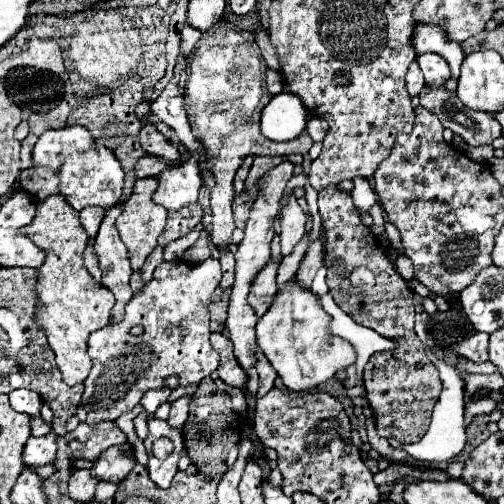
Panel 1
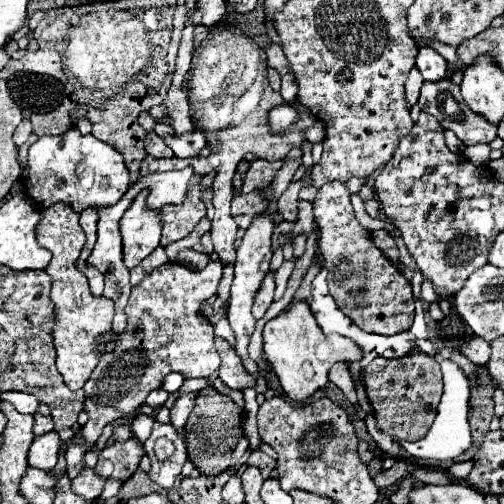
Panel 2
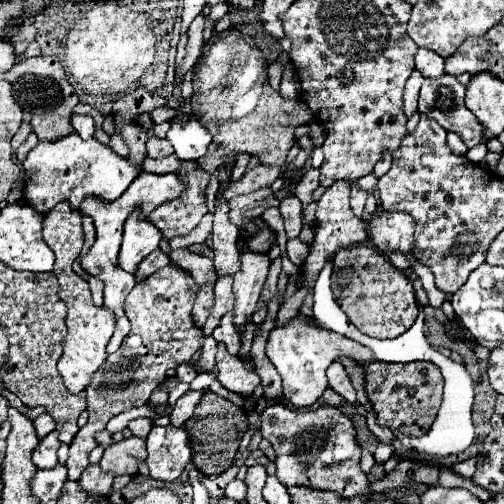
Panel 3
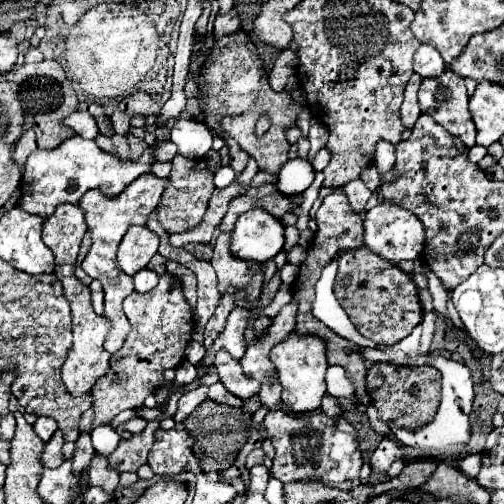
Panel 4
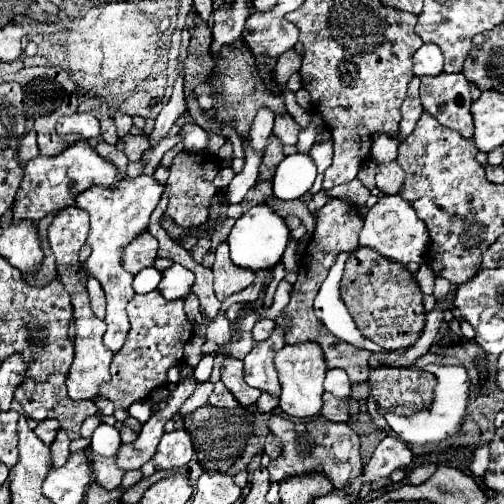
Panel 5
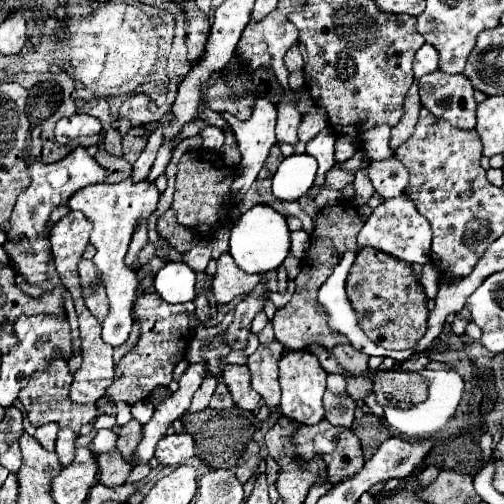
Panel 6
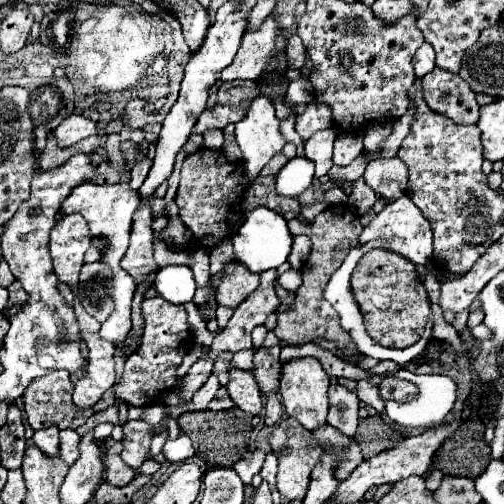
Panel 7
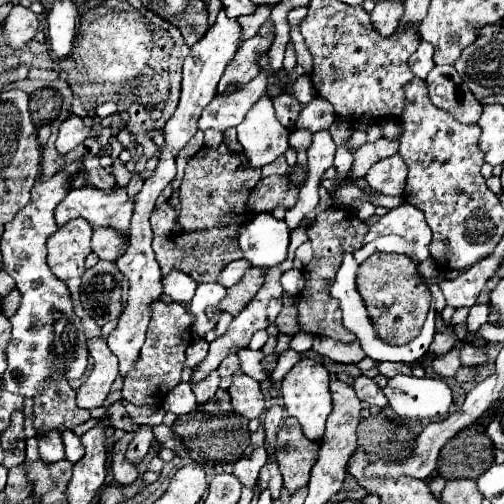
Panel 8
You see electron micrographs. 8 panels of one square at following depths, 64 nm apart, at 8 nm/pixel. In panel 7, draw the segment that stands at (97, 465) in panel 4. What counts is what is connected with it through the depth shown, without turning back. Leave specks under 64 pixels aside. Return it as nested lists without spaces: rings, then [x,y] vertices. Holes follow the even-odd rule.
[[[114,442],[104,452],[104,458],[102,458],[104,460],[104,468],[106,468],[104,470],[104,482],[108,482],[112,486],[126,486],[136,476],[136,470],[122,462],[120,452],[122,452],[122,444]]]

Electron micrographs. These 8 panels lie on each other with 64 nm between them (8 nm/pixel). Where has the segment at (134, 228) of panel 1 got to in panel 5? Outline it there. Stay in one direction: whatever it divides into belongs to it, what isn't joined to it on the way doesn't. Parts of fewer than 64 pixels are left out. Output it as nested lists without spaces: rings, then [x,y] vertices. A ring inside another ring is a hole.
[[[142,232],[142,234],[134,236],[130,244],[124,246],[122,266],[130,274],[136,274],[142,268],[154,264],[156,252],[158,252],[158,240],[150,232]]]

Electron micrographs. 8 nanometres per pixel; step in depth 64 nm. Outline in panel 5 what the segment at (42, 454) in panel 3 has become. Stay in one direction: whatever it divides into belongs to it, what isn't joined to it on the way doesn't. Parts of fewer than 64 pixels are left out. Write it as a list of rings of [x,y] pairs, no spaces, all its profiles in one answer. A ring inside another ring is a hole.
[[[58,430],[56,440],[50,444],[52,468],[60,468],[60,466],[62,466],[62,464],[68,460],[68,456],[70,456],[68,446],[70,446],[70,438],[66,436],[66,432],[64,432],[64,430]]]

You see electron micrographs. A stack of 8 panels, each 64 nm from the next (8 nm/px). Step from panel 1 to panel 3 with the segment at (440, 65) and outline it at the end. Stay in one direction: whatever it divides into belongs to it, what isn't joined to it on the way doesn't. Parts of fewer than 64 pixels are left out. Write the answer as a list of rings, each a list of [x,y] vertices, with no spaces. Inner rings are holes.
[[[418,48],[416,70],[426,78],[440,78],[444,74],[444,58],[428,48]]]

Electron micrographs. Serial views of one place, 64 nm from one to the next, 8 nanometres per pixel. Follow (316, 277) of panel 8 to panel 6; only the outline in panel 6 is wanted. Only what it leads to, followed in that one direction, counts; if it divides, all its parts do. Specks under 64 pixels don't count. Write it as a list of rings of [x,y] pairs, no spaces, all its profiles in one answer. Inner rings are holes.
[[[348,202],[332,204],[332,206],[326,206],[326,208],[322,208],[318,212],[318,216],[314,220],[314,230],[310,234],[310,248],[308,248],[306,256],[300,262],[302,272],[296,276],[296,290],[292,294],[292,300],[284,308],[280,308],[276,312],[276,316],[274,316],[274,320],[272,320],[274,332],[276,332],[276,340],[280,340],[286,348],[296,350],[296,348],[306,348],[308,344],[320,344],[352,376],[362,376],[364,372],[368,372],[368,356],[358,352],[356,348],[352,348],[342,334],[332,332],[328,328],[324,310],[316,302],[316,296],[318,296],[318,288],[332,274],[332,266],[336,266],[336,262],[340,262],[340,256],[346,250],[350,250],[350,248],[358,248],[356,236],[358,236],[362,224],[364,222],[358,216],[356,208],[352,204],[348,204]],[[334,232],[338,232],[338,234],[334,234]]]

